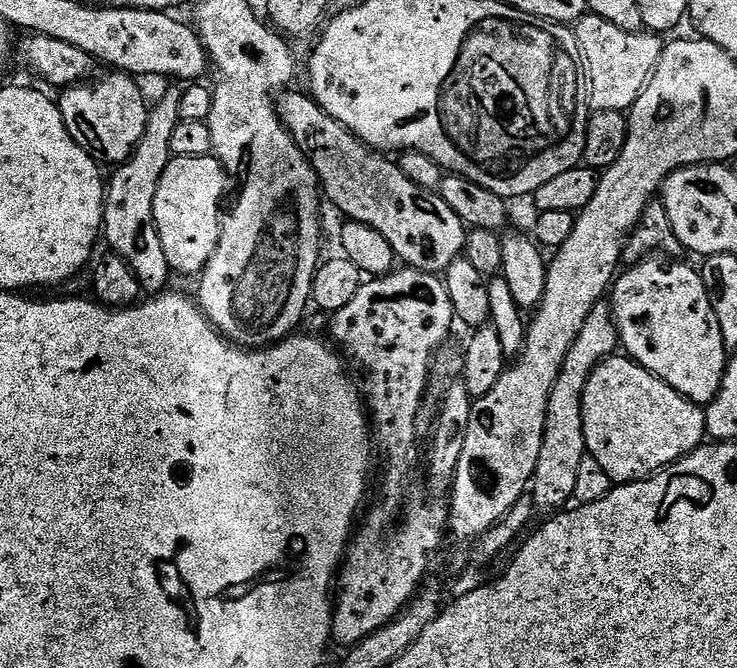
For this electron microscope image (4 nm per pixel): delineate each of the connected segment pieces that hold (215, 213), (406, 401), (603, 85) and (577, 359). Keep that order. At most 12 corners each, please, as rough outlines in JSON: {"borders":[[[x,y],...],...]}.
{"borders":[[[168,161],[154,222],[173,273],[203,273],[220,241],[226,169]],[[397,267],[331,320],[373,375],[375,431],[415,432],[454,328],[443,279]],[[574,25],[592,112],[627,113],[664,53],[657,33]],[[611,311],[589,314],[550,390],[530,485],[537,513],[573,499],[588,450],[586,382],[613,355]]]}

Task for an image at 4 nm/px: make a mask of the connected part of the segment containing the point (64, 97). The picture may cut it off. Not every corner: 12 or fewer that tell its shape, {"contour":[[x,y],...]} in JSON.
{"contour":[[112,70],[61,91],[70,138],[119,166],[146,130],[149,101]]}

